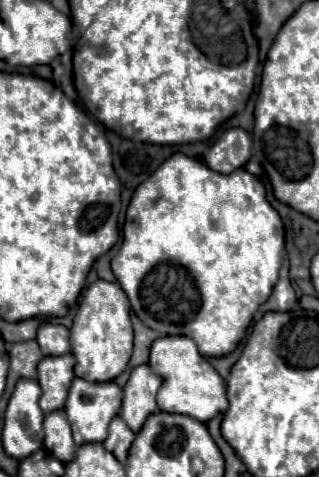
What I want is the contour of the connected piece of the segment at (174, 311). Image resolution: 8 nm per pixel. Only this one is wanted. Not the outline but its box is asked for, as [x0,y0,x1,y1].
[111,154,285,358]

